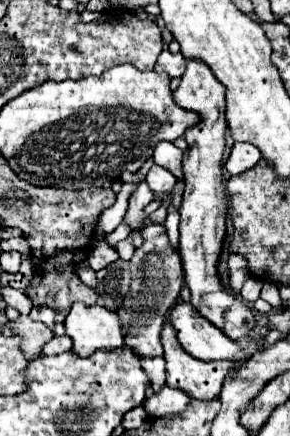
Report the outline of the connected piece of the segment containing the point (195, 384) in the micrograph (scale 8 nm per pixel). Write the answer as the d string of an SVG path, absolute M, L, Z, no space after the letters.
M168 321L164 323L164 329L162 329L162 345L164 345L164 359L166 359L166 385L176 387L176 389L184 391L186 395L190 395L192 399L200 399L200 401L212 401L212 399L220 397L222 381L228 375L228 371L234 369L234 363L228 363L228 361L206 363L206 361L194 359L180 347L174 327Z

